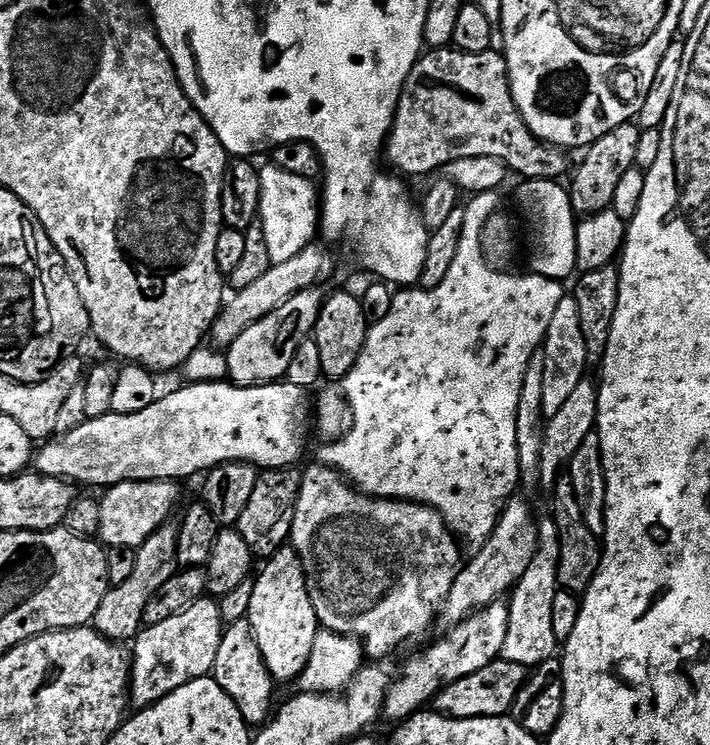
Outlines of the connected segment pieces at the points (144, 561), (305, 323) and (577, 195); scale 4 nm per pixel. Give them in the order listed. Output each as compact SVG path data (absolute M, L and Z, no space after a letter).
M175 523L163 524L158 531L150 534L150 538L146 538L146 542L142 542L140 548L135 549L133 556L136 557L132 560L132 569L129 570L128 577L117 588L116 585L109 587L107 594L102 598L102 604L98 606L92 618L91 627L101 632L108 640L135 641L145 623L148 603L160 595L162 586L174 575L179 533L180 529Z
M319 287L307 288L294 294L278 310L266 314L254 326L250 326L227 349L228 374L231 383L241 386L254 384L270 384L287 377L290 358L294 358L294 350L303 340L313 335L316 320L320 316L320 307L326 299Z
M635 123L623 124L588 145L583 153L584 161L577 166L576 173L572 176L572 184L570 183L572 208L576 211L577 217L593 216L611 209L622 174L637 167L636 155L640 152L640 135L641 129Z

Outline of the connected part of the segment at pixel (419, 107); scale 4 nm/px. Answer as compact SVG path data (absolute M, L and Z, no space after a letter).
M447 47L421 55L400 92L396 116L392 119L392 130L386 141L387 163L389 160L397 168L393 169L405 177L424 176L427 172L438 171L440 167L441 171L458 158L498 158L505 168L515 175L517 172L524 180L559 181L564 172L564 156L561 149L539 140L526 126L512 97L508 63L496 50L470 54Z

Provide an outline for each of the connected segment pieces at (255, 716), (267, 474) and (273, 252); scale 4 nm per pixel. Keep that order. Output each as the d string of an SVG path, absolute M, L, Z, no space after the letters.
M240 618L225 627L222 638L218 642L218 654L214 654L214 666L210 673L212 679L218 682L218 686L222 686L222 690L226 690L226 694L234 702L234 706L238 706L238 714L242 714L242 718L250 726L263 726L268 723L274 712L274 704L272 708L272 687L274 681L272 675L266 670L266 664L258 650L258 644L254 642L254 634L252 628L248 625L247 619Z
M273 468L260 472L260 481L254 486L242 516L234 526L246 540L246 546L257 561L267 562L289 543L296 499L300 493L301 473L287 468Z
M265 163L265 168L259 169L260 174L260 214L258 223L262 226L266 238L268 259L272 264L290 262L294 254L302 254L302 250L313 243L318 236L318 188L311 179L298 174L290 174L286 170L276 167L275 164Z

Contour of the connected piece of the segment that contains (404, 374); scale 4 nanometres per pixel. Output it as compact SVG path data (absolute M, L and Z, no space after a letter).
M499 191L478 192L464 208L464 221L460 239L456 242L456 253L450 270L446 270L446 278L436 288L427 290L400 290L392 297L390 312L386 318L373 323L368 329L368 337L364 343L362 354L350 370L350 374L342 381L342 391L348 401L350 427L341 440L334 440L323 445L318 456L319 463L326 468L334 468L341 476L347 478L365 496L391 498L393 500L410 500L414 504L424 504L433 508L446 522L453 536L459 538L472 550L479 550L494 534L496 523L504 512L504 505L517 495L516 487L522 484L520 474L520 451L518 450L518 398L522 394L522 382L533 356L537 355L544 335L552 328L552 319L564 300L565 285L558 280L545 276L527 274L528 276L508 276L507 271L491 268L482 254L480 232L484 224L492 217L493 212L501 207Z

